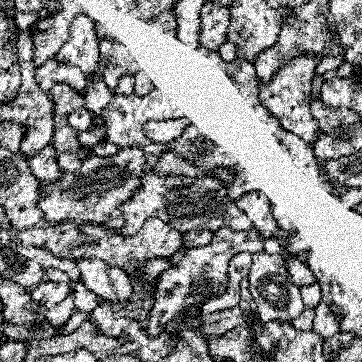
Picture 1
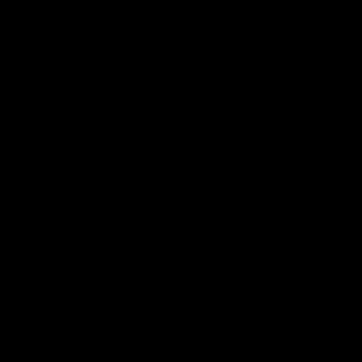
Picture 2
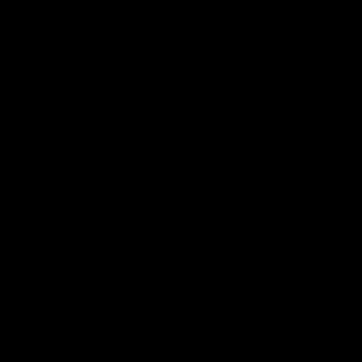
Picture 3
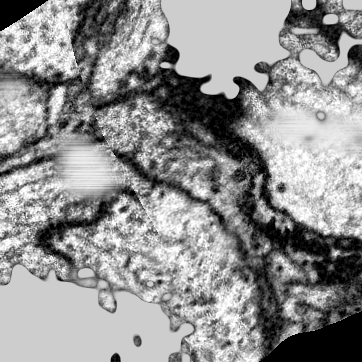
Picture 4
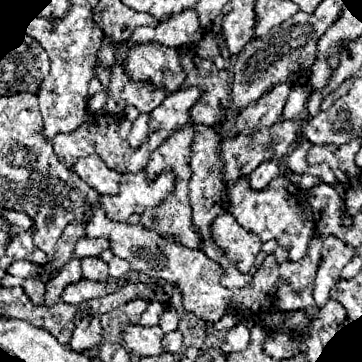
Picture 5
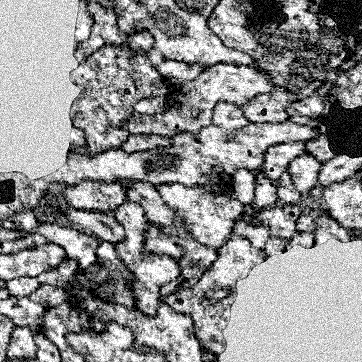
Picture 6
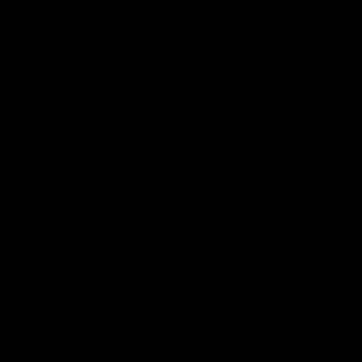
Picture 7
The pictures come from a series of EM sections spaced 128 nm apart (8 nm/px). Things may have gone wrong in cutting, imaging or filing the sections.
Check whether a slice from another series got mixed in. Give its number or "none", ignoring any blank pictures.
4

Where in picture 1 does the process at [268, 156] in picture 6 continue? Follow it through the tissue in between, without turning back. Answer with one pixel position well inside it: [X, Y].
[35, 110]

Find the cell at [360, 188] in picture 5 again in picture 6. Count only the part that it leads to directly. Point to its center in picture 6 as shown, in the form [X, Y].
[19, 310]

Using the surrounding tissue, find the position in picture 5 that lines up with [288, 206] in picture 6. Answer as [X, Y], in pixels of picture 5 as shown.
[129, 279]

